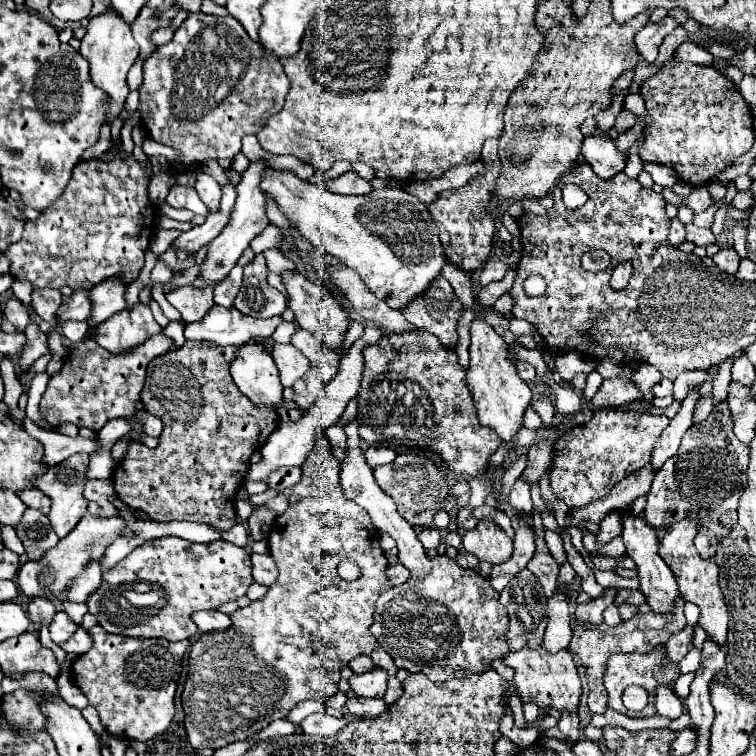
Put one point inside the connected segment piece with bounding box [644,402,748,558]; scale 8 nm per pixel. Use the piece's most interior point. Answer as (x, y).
(703, 481)

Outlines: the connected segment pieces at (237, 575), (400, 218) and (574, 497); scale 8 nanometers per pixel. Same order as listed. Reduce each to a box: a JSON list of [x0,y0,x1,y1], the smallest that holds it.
[[86,536,252,642],[260,166,446,308],[550,408,668,508]]

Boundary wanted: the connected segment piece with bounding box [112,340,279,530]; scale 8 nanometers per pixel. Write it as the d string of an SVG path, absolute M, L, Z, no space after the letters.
M186 340L180 350L170 350L148 364L142 404L150 414L164 422L164 430L156 450L132 442L126 458L116 466L112 480L118 498L126 506L142 510L158 522L204 522L216 530L228 530L236 524L234 496L246 478L250 456L266 444L268 436L279 424L279 416L272 408L256 406L238 392L238 386L230 376L230 360L234 360L236 350L238 346L214 346Z

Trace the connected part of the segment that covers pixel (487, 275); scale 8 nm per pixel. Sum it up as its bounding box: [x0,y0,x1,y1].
[480,258,508,286]

